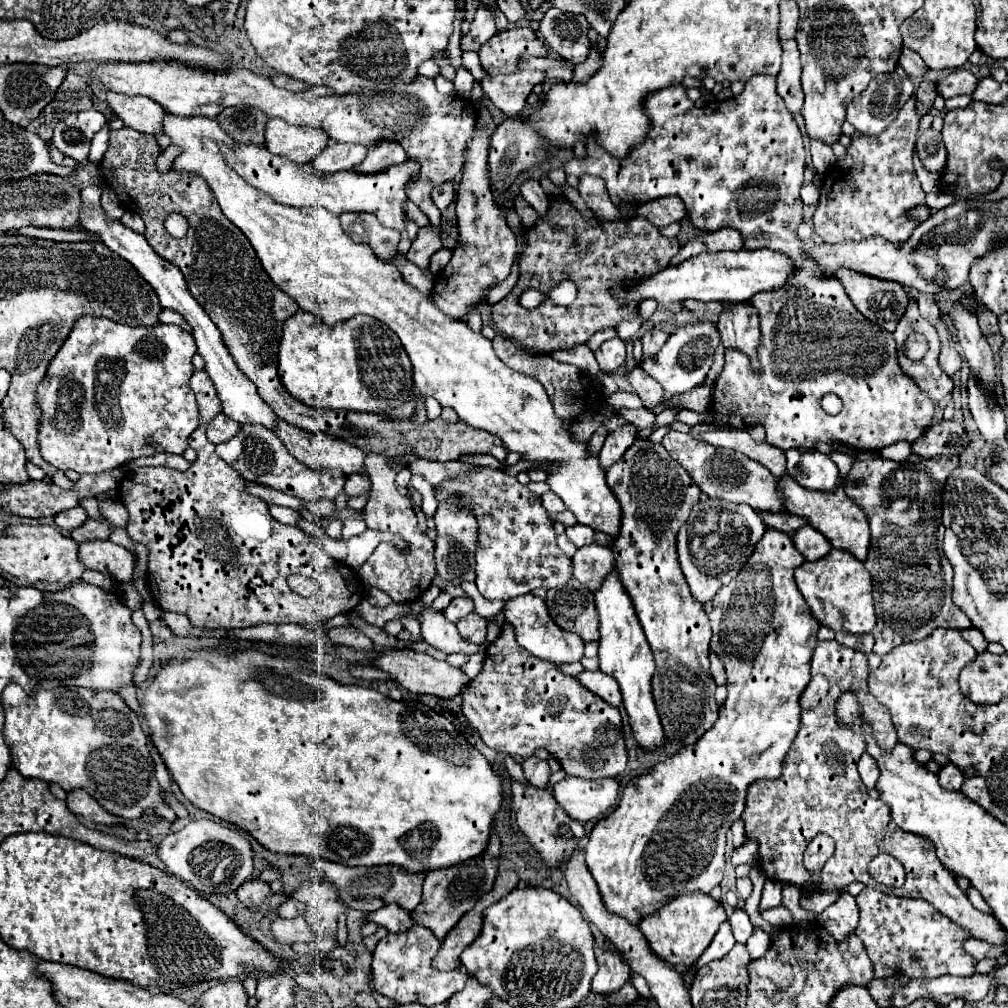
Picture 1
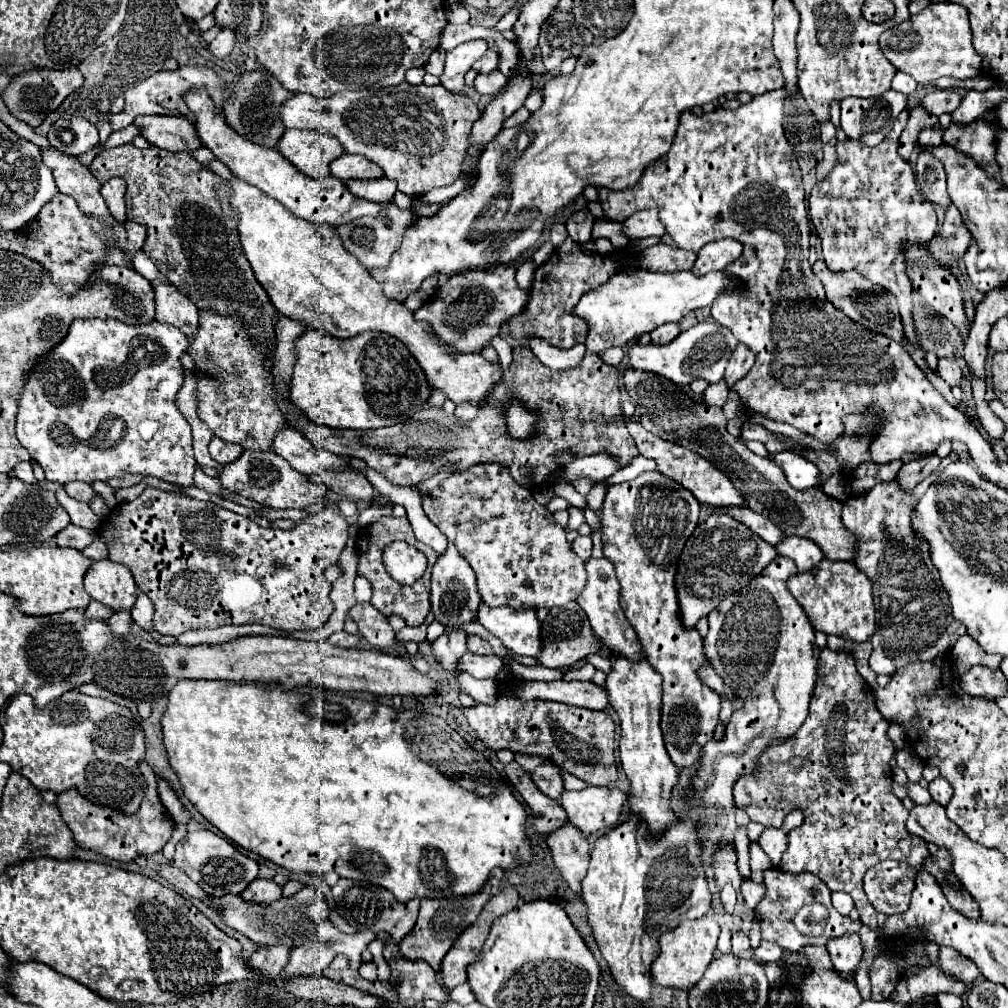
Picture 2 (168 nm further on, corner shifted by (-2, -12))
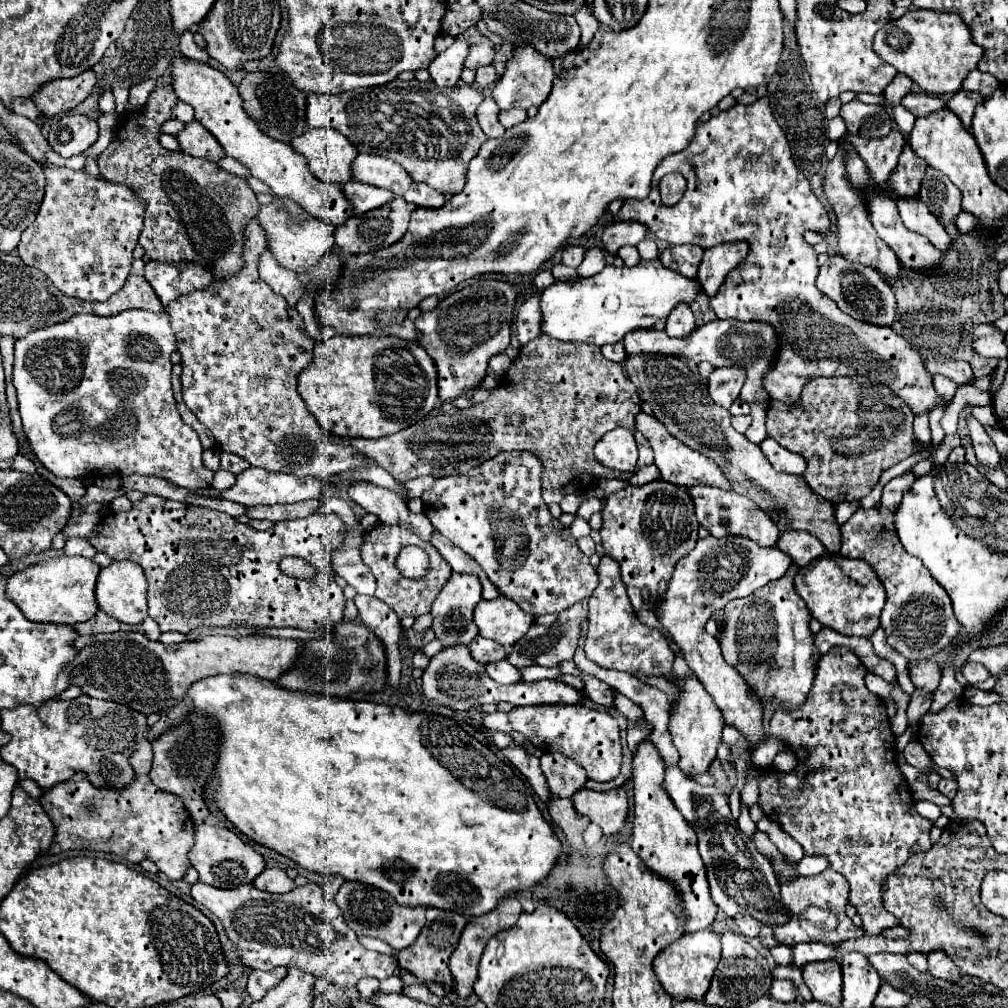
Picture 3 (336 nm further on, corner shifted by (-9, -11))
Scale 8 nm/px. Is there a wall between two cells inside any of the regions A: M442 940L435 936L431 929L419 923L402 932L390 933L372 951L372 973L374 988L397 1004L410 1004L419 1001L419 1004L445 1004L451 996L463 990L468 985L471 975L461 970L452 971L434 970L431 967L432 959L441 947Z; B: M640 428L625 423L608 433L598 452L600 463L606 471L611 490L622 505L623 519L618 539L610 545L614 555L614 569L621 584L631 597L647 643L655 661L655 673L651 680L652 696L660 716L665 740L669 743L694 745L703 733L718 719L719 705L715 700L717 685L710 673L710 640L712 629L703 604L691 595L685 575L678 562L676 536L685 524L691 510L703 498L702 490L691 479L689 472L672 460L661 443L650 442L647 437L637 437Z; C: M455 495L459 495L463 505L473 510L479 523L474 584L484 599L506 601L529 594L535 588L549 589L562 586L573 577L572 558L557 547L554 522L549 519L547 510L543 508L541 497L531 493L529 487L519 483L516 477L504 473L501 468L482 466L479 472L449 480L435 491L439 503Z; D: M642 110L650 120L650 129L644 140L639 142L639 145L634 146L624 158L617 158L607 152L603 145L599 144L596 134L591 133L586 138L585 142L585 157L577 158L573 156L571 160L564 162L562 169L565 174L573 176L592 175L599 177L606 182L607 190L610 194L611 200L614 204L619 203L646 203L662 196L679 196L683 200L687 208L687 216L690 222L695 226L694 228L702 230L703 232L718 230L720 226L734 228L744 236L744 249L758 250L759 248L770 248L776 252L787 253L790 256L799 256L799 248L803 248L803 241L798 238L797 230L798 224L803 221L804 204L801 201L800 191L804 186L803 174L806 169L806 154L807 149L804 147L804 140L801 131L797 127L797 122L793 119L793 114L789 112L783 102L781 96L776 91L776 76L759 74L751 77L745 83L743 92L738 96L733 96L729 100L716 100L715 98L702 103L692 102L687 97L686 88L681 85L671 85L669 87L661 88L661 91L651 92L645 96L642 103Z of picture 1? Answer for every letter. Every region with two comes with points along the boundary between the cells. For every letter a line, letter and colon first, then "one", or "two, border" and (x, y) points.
A: one
B: two, border (636, 436), (622, 453), (622, 456), (606, 471)
C: one
D: one

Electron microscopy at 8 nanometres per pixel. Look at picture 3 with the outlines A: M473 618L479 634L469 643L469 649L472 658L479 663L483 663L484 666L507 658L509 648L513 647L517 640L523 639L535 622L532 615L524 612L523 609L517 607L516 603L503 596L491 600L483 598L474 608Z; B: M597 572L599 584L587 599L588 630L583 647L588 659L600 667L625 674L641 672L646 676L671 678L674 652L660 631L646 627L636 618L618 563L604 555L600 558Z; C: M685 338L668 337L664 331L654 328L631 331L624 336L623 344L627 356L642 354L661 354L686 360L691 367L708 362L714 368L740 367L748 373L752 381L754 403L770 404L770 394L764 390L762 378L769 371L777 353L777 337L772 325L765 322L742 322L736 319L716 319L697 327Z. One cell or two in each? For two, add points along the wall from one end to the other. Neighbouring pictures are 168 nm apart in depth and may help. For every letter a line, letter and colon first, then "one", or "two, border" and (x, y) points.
A: two, border (479, 633), (481, 636), (496, 640), (507, 650)
B: one
C: one

